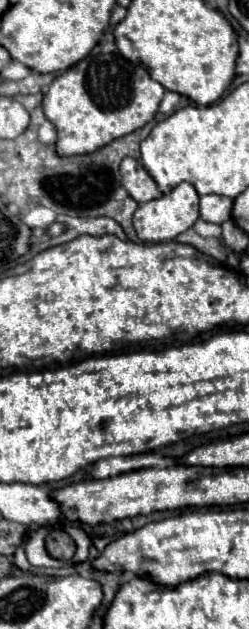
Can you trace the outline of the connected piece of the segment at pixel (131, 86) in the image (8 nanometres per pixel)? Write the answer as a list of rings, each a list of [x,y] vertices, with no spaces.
[[[120,54],[86,56],[82,62],[56,76],[44,94],[42,108],[56,128],[56,154],[78,156],[96,152],[112,140],[148,124],[164,96],[164,88],[142,66],[134,66]]]

